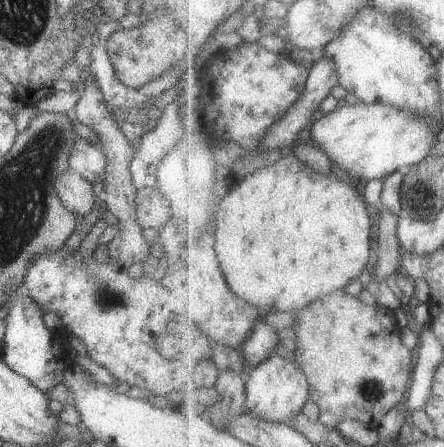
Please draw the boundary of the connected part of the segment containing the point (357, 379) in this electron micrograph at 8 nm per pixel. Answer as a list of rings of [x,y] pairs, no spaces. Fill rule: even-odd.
[[[341,290],[293,313],[297,316],[294,329],[299,347],[295,360],[306,371],[312,385],[312,400],[321,409],[319,421],[338,429],[343,420],[354,419],[379,430],[388,413],[409,398],[417,359],[417,350],[409,349],[403,343],[396,310],[379,304],[368,305]]]

